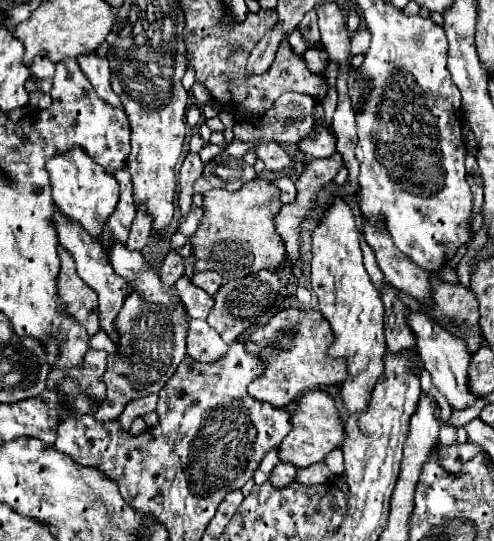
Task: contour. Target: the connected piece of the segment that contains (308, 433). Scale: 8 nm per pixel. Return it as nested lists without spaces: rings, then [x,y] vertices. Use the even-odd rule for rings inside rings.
[[[312,390],[302,394],[300,400],[296,402],[294,414],[290,416],[290,422],[292,422],[292,430],[280,442],[278,458],[284,464],[292,464],[294,468],[308,468],[324,460],[330,450],[340,446],[340,438],[344,438],[344,426],[334,410],[334,400],[322,390]]]

